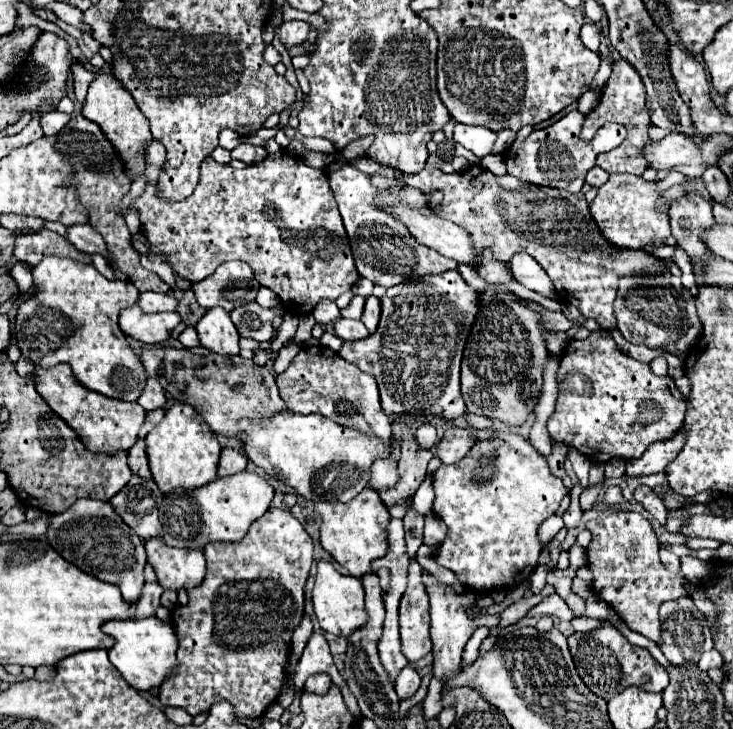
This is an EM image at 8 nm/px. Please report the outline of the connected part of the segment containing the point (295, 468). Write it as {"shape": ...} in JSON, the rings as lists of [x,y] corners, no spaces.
{"shape":[[[286,409],[262,421],[242,417],[238,419],[238,427],[242,431],[240,443],[244,455],[308,501],[350,501],[368,487],[370,463],[388,453],[374,435],[362,435],[316,413],[298,415]]]}

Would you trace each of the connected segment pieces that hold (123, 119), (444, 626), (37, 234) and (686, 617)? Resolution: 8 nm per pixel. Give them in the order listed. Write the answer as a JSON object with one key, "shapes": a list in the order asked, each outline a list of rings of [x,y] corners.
{"shapes":[[[[96,75],[96,79],[88,87],[88,97],[86,97],[82,113],[84,113],[86,119],[98,123],[100,129],[104,131],[104,135],[110,139],[110,143],[114,143],[114,147],[122,155],[122,159],[126,163],[126,169],[130,171],[132,179],[136,175],[144,173],[144,169],[146,169],[146,149],[154,141],[154,137],[148,129],[148,119],[138,109],[130,91],[116,77]]],[[[432,579],[432,585],[426,583],[426,591],[430,595],[430,615],[432,615],[432,655],[434,655],[434,677],[444,679],[444,685],[454,679],[460,673],[460,655],[464,645],[468,643],[468,639],[472,637],[472,633],[482,627],[488,625],[490,629],[496,627],[500,623],[500,615],[486,615],[486,617],[478,617],[478,619],[470,619],[466,615],[466,609],[477,599],[477,595],[472,592],[463,594],[452,593],[446,587],[442,587],[438,581]]],[[[38,229],[38,231],[32,231],[32,233],[18,233],[16,245],[14,245],[14,255],[22,263],[28,263],[30,267],[38,265],[38,261],[42,261],[42,257],[46,257],[46,255],[74,257],[74,259],[92,263],[90,257],[80,255],[68,239],[64,239],[62,235],[48,231],[48,229]]],[[[682,597],[676,601],[668,601],[660,607],[660,621],[662,621],[662,653],[666,659],[676,667],[692,667],[700,661],[700,655],[714,647],[712,633],[706,625],[706,619],[694,607],[690,597]]]]}

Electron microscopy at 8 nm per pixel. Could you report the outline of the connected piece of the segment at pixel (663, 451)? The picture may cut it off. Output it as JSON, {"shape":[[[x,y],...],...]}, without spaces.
{"shape":[[[678,431],[678,437],[668,439],[666,443],[656,443],[654,447],[648,447],[640,459],[628,461],[626,475],[628,477],[642,477],[642,475],[660,473],[678,455],[680,449],[682,449],[682,431]]]}

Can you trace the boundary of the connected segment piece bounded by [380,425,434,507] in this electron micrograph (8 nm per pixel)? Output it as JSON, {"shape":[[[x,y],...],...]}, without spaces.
{"shape":[[[408,425],[402,429],[402,443],[400,443],[400,459],[398,459],[398,471],[400,471],[400,481],[398,487],[390,491],[382,491],[382,501],[392,507],[396,501],[404,497],[412,497],[420,483],[426,477],[426,467],[428,461],[432,459],[432,449],[422,449],[416,441],[416,431]]]}

